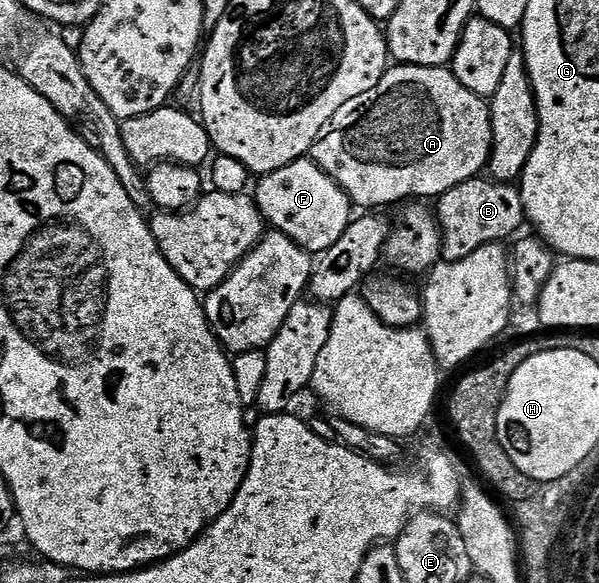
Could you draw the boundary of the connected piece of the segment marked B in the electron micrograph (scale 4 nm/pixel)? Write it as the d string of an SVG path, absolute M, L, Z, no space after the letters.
M489 177L468 179L455 189L447 189L436 200L435 214L441 225L441 259L447 263L459 262L488 243L512 240L527 223L521 191L513 183L499 183Z

